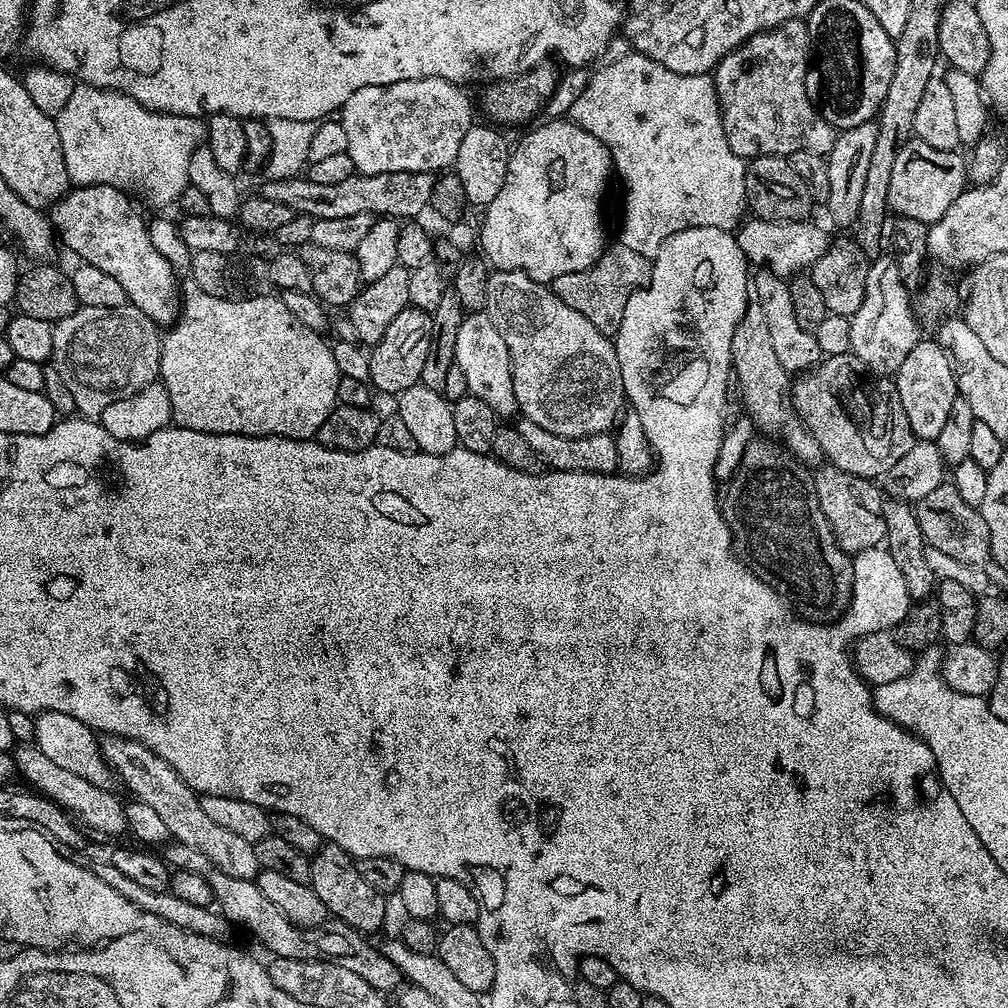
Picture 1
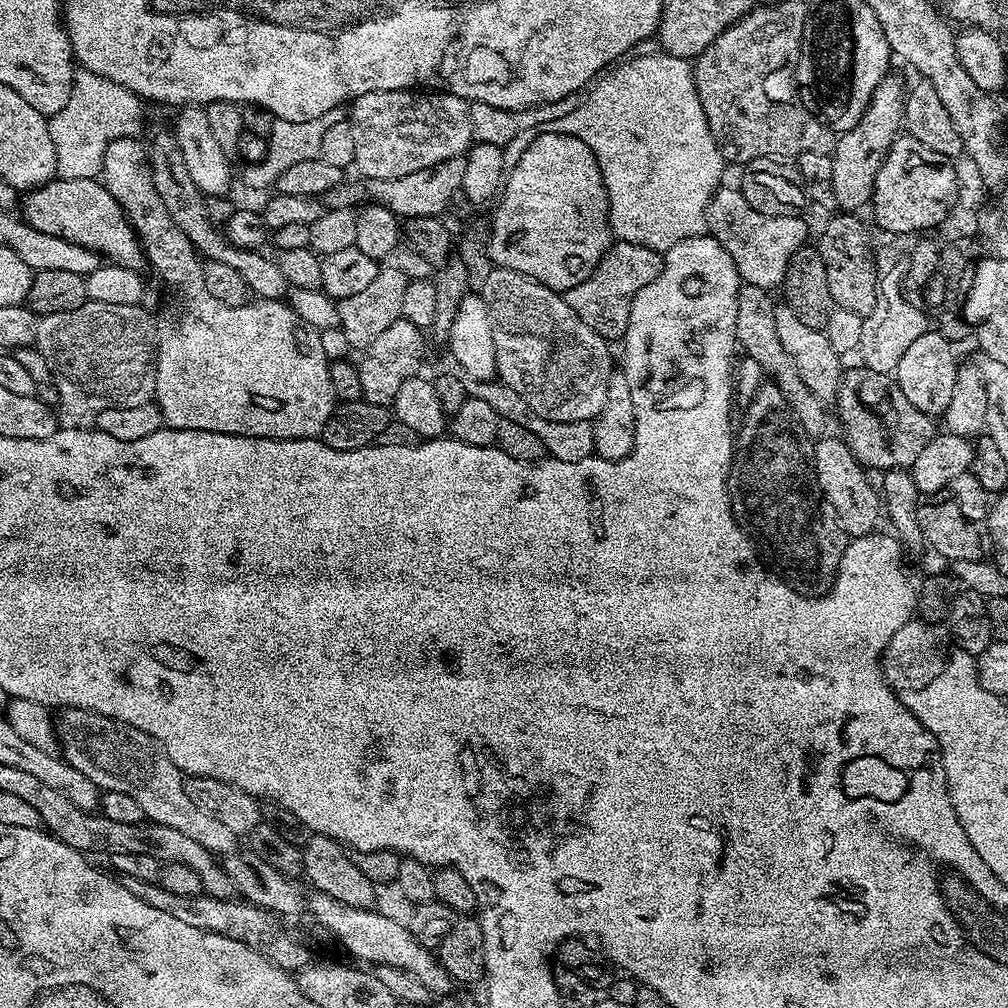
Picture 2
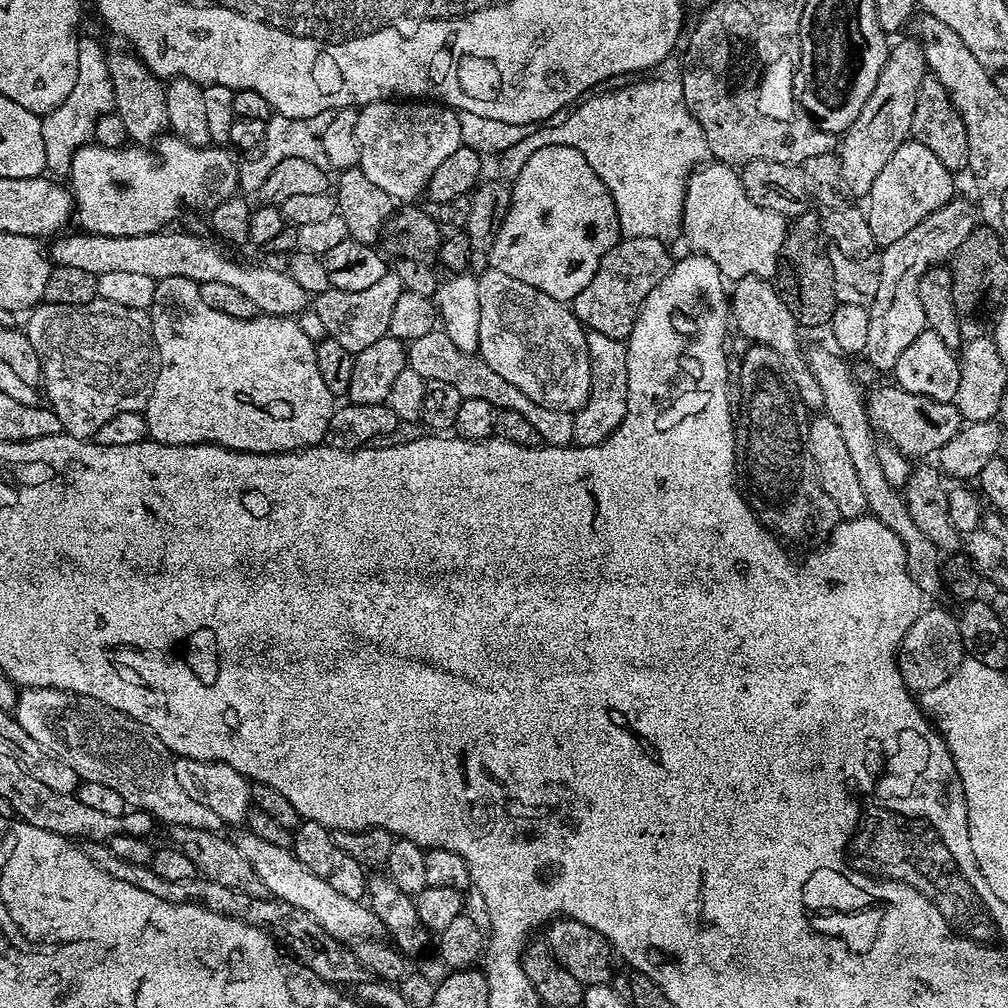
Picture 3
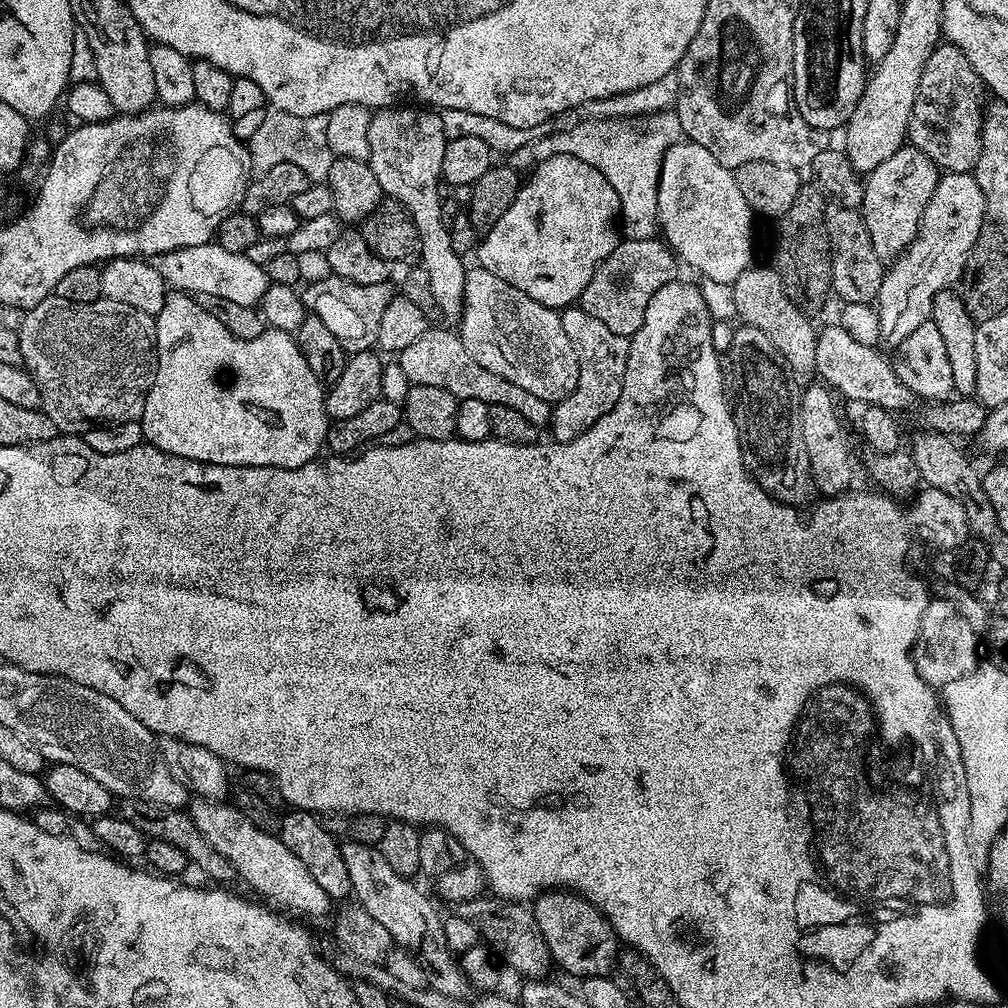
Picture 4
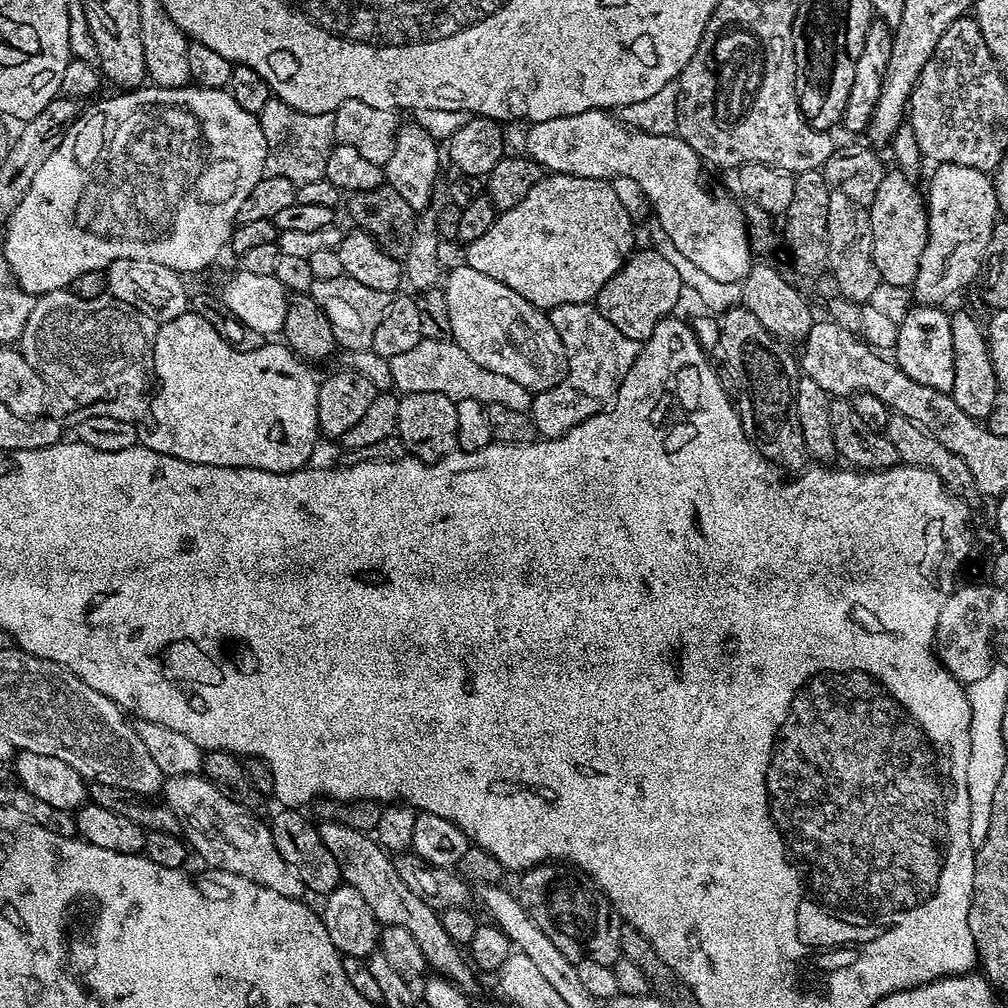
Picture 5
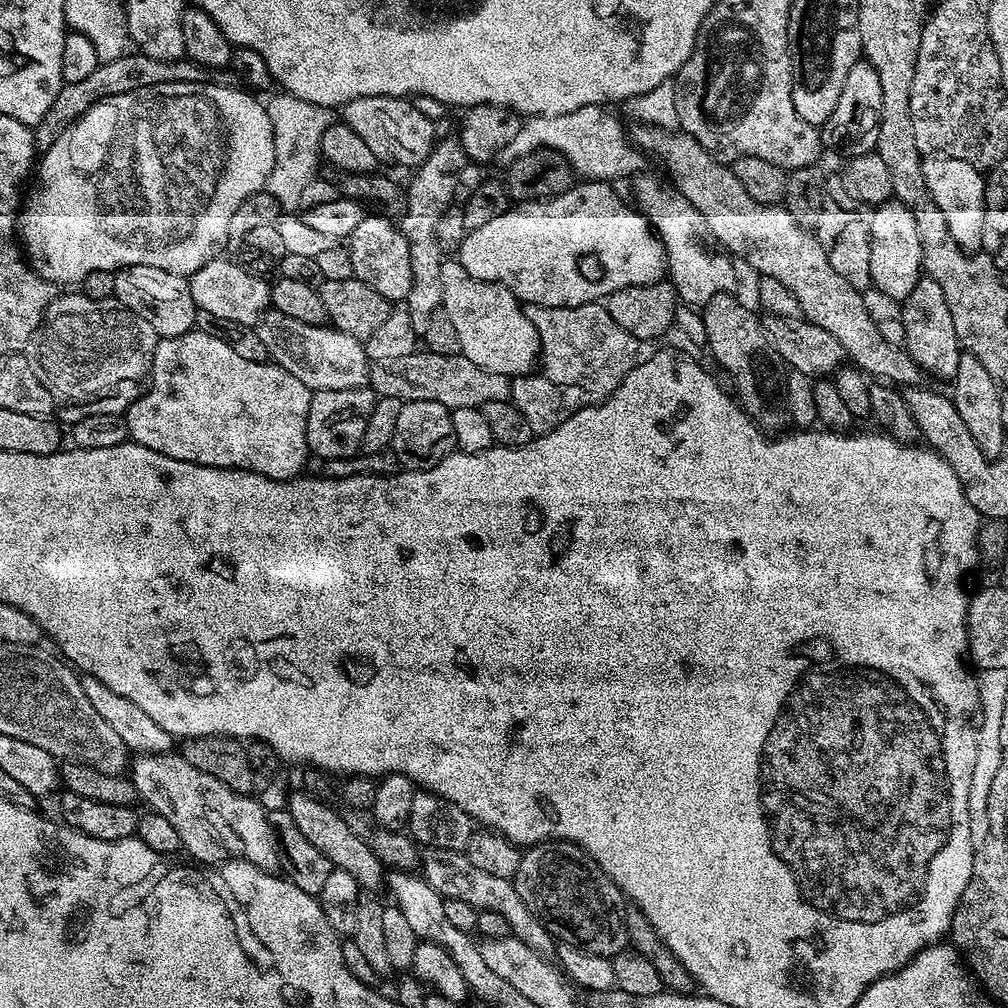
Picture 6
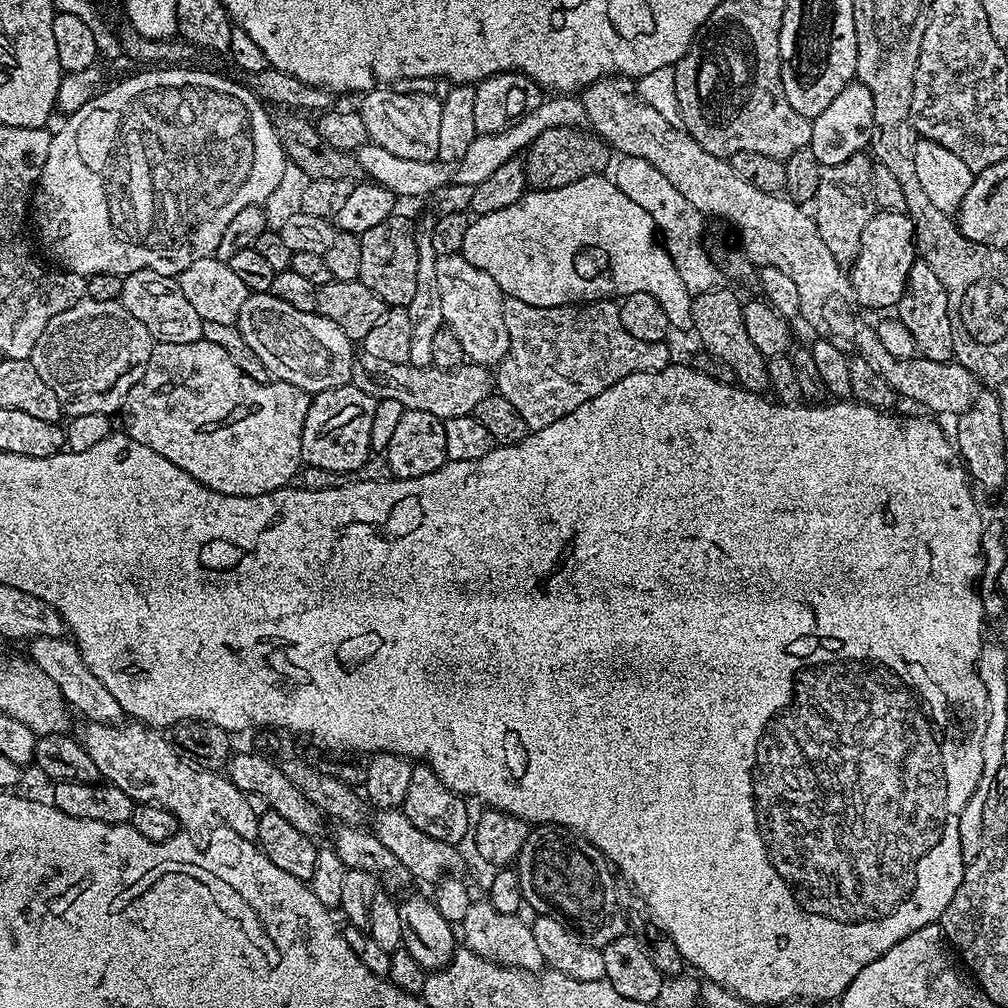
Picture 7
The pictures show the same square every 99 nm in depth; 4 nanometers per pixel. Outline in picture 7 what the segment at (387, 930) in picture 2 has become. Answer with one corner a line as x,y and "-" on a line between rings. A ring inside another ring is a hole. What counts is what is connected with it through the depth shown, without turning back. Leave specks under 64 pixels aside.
139,722
83,725
82,743
86,754
98,766
101,777
107,783
118,786
136,804
162,806
174,814
181,829
196,832
209,820
215,826
223,826
236,832
243,840
256,840
258,822
248,809
243,792
230,783
227,775
213,774
195,764
181,760
172,748
171,739
163,731
149,728

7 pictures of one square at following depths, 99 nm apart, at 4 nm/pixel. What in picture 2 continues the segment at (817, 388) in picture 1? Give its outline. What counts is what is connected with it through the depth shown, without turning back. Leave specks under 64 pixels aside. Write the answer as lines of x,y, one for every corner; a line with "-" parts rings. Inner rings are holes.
857,366
843,373
840,377
840,389
834,401
836,412
840,415
840,420
844,423
846,439
850,450
856,455
856,459
864,465
865,469
880,468
887,470
890,468
911,469
912,464
926,450
926,446
938,434
938,424
933,417
922,414
918,406
913,406
906,394
902,394
900,387
896,385
895,379
889,373
875,372
863,366

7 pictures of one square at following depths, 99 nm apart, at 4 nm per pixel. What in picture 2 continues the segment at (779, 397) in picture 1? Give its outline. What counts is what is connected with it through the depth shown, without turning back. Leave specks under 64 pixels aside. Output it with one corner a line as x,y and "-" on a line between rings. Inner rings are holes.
741,283
736,323
736,339
739,347
742,352
744,348
744,356
747,359
754,359
755,362
760,363
763,371
774,378
774,383
780,388
781,394
788,399
789,404
793,406
805,404
808,408
817,407
818,401
814,390
810,390
810,386
802,382
790,354
786,354
782,342
778,342
778,330
774,330
774,300
768,296
771,295
765,289
753,284

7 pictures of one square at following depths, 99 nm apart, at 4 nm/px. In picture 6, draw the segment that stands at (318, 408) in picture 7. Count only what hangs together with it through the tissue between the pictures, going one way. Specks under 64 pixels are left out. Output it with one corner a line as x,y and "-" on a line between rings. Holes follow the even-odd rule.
371,387
354,390
322,390
313,392
310,410
306,414
306,442
309,453
320,460
346,458
360,452
366,418
374,410
378,397

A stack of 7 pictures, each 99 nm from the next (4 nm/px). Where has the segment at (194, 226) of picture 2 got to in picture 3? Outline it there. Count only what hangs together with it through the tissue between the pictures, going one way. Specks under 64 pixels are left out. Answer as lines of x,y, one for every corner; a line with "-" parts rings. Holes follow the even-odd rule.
131,51
107,53
108,73
110,82
114,86
114,109
115,115
122,118
122,123
126,126
126,134
129,141
140,146
148,146
160,139
169,131
168,115
166,114
166,87
165,81
161,77
147,68
140,61
140,57

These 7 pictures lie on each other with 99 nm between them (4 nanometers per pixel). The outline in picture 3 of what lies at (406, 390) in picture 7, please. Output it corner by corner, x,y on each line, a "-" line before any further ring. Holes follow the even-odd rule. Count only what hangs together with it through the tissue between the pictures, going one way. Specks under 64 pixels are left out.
437,330
430,334
422,334
422,338
411,341
407,345
408,367
414,370
424,380
437,380
446,382
458,390
458,394
464,398
482,398
482,402
490,402
492,408
505,408
515,410
517,414
522,414
522,418
527,418
534,430
538,430
541,441
545,445
553,448
567,448
572,444
574,438
574,415
566,410
550,410
534,403
518,386
513,386
506,382
506,378
501,378
486,362
481,360
479,355
471,352
458,350
454,342
443,330

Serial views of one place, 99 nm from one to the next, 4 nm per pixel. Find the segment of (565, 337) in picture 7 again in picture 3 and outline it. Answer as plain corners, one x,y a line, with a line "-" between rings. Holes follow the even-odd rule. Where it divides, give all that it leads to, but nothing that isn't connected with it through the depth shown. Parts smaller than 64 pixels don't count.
588,332
588,352
592,355
590,374
592,392
588,400
574,414
574,438
572,444
585,448
598,446
626,418
628,409
628,346
623,340
606,338
606,334

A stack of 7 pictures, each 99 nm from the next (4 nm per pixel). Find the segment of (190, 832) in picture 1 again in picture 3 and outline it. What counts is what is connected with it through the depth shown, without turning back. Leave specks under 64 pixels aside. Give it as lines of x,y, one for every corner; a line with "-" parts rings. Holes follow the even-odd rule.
25,688
17,695
14,715
18,726
38,742
47,752
66,762
74,774
78,774
81,781
102,782
102,786
110,786
110,790
118,790
122,794
125,805
133,809
149,812
153,820
161,825
168,824
172,828
186,826
194,830
210,830
220,832
225,827
222,818
214,814
202,802
194,802
174,775
174,759
164,743
152,733
144,724
138,723
134,718
98,702
98,698
90,698
86,694
78,694
70,690
57,688

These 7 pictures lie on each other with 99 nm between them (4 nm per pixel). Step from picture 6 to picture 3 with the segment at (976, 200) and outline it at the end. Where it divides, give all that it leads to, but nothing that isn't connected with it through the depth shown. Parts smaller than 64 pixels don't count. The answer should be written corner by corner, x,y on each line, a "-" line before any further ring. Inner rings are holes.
953,198
946,206
934,210
914,230
909,230
898,238
898,242
887,245
880,254
880,281
878,294
868,308
870,314
870,331
866,334
866,346
863,355
880,372
891,373
896,367
898,358
914,338
927,329
926,314
918,302
918,282
928,268
943,265
962,242
966,234
977,227
978,220
974,208
960,198

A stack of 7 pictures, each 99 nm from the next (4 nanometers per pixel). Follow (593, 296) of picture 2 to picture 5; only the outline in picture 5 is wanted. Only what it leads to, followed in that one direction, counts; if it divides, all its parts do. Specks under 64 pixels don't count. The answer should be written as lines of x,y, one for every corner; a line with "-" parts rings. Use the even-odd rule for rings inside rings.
647,250
633,251
628,261
602,286
602,290
597,294
594,306
613,326
618,326
626,338
634,338
641,342
650,338
654,334
654,326
658,326
660,320
669,319
676,308
676,303
680,300
682,285
678,278
678,270
674,270
674,265
666,262
660,252

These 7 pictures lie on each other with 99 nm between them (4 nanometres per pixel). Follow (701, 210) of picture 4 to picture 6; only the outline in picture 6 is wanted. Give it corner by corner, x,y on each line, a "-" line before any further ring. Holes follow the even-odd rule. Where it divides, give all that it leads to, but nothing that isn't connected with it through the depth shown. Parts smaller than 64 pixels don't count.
587,104
576,110
570,110
569,113
558,114
557,116
530,116
521,123
518,134
514,134
514,138
510,138
510,142
506,142
506,146
502,146
498,160
501,165
507,166
516,161
520,156
530,154
539,148
549,148
558,154
562,154
562,158
566,158
566,162
570,162
573,173
577,177
583,178
588,182
616,182
619,176
635,177
636,171
640,168
640,159
642,153
631,139
626,135
626,128
619,124
614,117
611,116
607,107
598,104

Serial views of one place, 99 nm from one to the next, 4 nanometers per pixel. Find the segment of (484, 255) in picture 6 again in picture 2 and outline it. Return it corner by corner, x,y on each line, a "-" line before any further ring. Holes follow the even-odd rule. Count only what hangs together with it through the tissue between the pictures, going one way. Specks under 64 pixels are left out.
551,130
541,131
534,138
534,142
530,142
530,146
526,146
526,154
522,154
522,158
518,158
518,166
514,166
506,176
502,184
502,195
499,197
496,213
492,216
492,237
487,237
488,254
492,258
492,263
498,268
508,268
512,272
520,272
523,276
528,276
531,280
536,280
542,286
546,286
550,290
563,294
566,290
570,290
570,286
578,286
578,282
586,282
586,278
590,278
590,274
598,266
598,262
612,247
614,237
612,227
608,225
608,191
604,185
604,179
600,173
598,162
594,158
594,150
590,150
590,146
586,146
586,142
582,142
578,138
574,138
570,134
562,134

